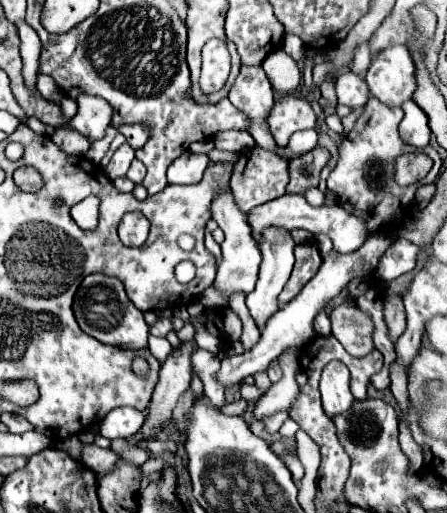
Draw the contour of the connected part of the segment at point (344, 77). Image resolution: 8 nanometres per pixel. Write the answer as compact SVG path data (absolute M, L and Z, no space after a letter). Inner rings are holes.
M346 71L346 73L338 75L334 85L336 85L336 95L338 95L340 105L348 105L352 109L366 105L370 91L368 91L366 81L362 81L356 73Z

